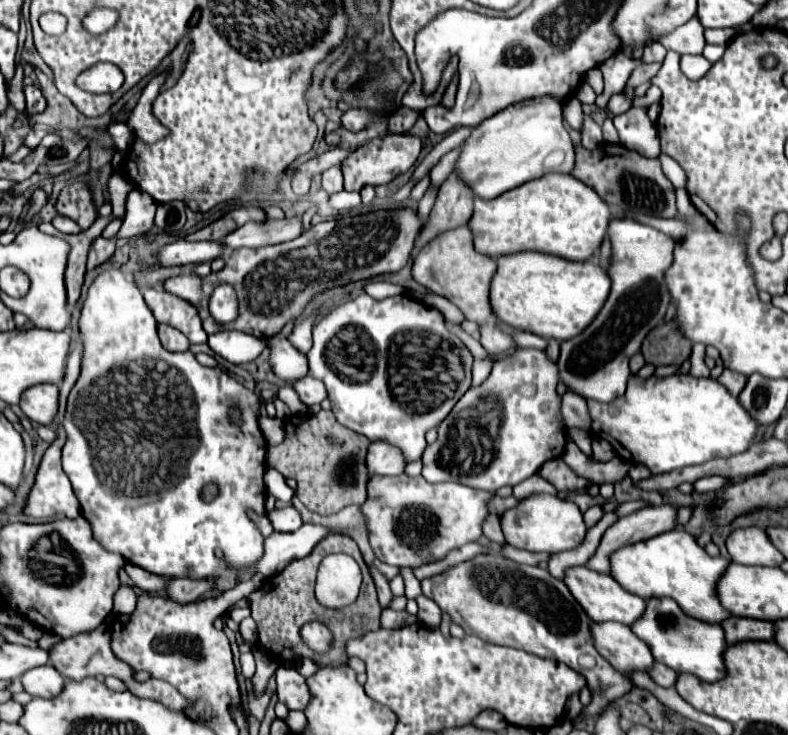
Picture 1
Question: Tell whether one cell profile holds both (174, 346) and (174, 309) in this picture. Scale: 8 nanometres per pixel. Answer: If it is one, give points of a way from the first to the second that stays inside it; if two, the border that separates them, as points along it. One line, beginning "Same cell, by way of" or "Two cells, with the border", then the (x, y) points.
Two cells, with the border (158, 325), (167, 325), (176, 328), (177, 330), (180, 330), (191, 341), (192, 344)

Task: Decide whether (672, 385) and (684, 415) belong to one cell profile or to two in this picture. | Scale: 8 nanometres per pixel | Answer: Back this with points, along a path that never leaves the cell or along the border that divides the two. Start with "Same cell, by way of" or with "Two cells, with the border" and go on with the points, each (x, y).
Same cell, by way of (673, 402)

